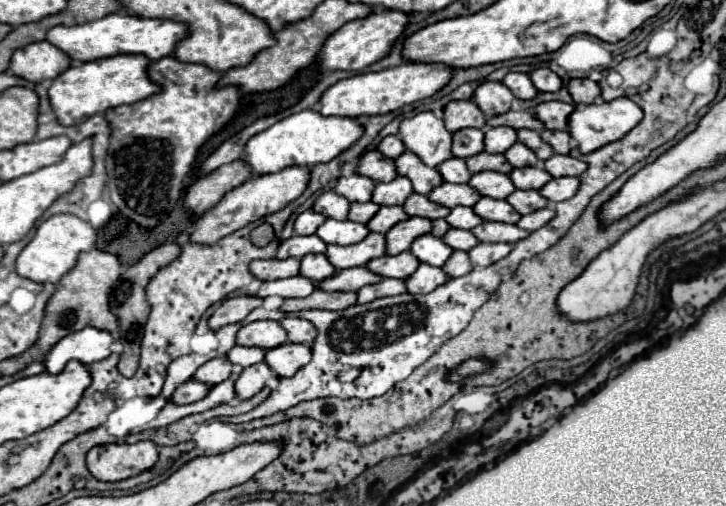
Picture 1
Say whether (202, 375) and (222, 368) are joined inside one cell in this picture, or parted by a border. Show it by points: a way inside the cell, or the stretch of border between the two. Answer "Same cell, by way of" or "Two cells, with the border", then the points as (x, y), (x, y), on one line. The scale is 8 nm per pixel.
Same cell, by way of (211, 368)

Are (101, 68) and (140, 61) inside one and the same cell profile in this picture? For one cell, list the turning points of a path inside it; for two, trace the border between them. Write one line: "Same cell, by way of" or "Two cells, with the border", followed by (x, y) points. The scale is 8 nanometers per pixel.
Same cell, by way of (120, 67)

